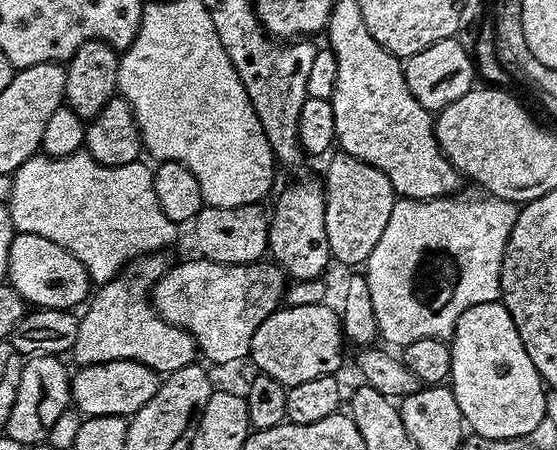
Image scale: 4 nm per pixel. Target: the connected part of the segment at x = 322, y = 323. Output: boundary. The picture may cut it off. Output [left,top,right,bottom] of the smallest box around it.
[249,303,343,388]

